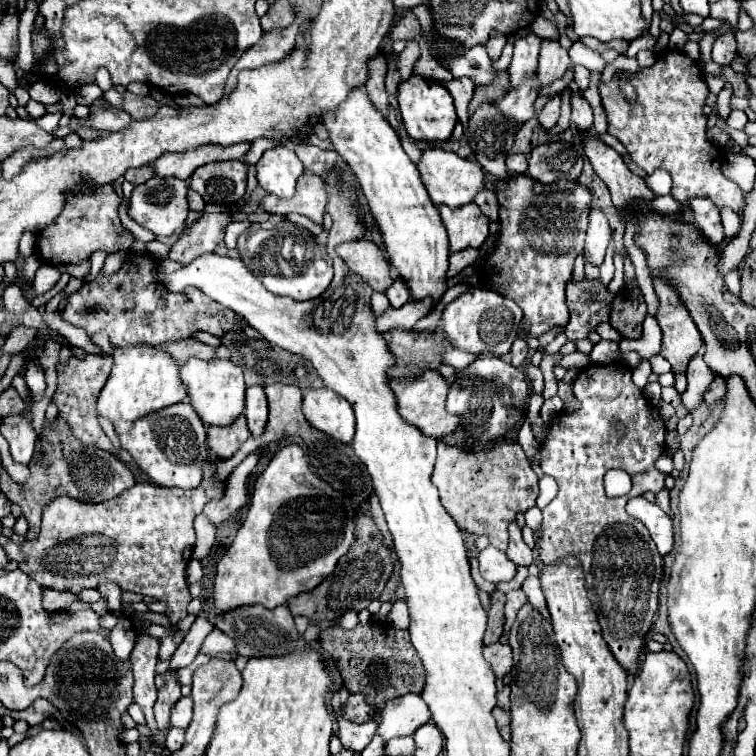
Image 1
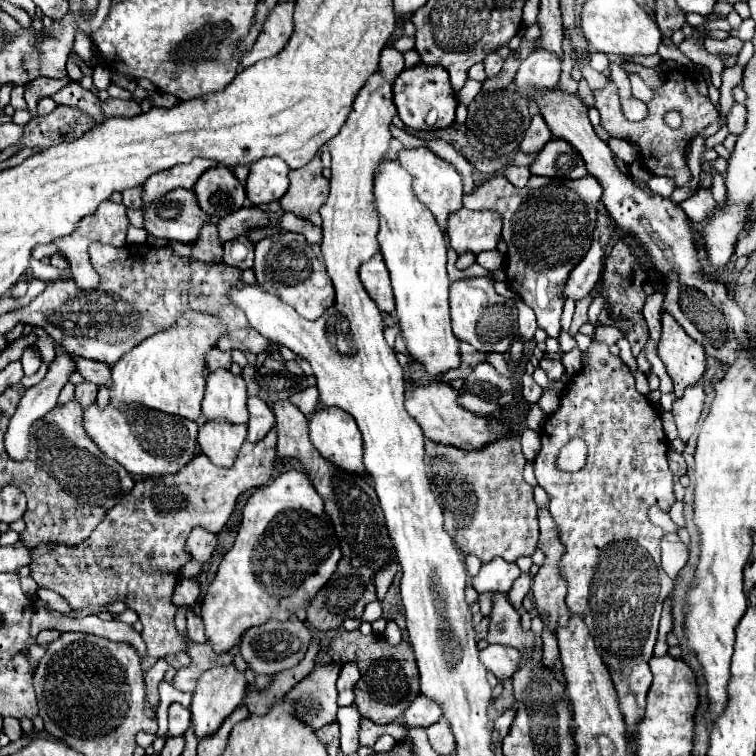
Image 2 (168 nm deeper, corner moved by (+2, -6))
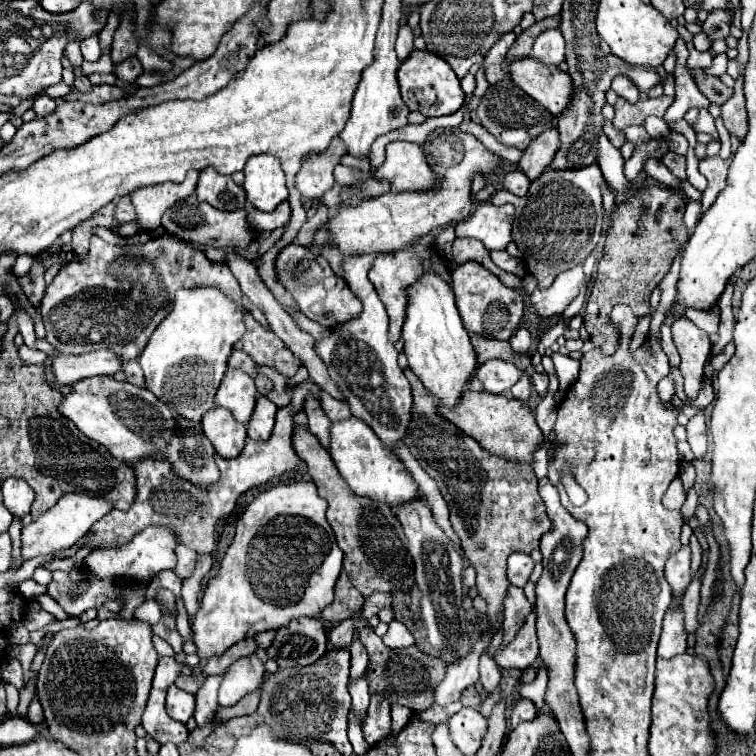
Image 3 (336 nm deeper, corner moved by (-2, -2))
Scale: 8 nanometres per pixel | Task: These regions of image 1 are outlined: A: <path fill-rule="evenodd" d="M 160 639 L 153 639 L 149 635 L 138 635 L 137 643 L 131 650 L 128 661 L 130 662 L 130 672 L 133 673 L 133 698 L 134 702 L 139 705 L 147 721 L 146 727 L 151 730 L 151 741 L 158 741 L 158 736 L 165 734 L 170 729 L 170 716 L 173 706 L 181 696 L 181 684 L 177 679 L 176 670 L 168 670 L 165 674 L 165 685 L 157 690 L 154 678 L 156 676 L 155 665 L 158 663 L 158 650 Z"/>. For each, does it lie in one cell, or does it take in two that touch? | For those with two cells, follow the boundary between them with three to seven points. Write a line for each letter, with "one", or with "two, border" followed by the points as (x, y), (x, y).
A: two, border (158, 690), (153, 706), (153, 716), (160, 732)

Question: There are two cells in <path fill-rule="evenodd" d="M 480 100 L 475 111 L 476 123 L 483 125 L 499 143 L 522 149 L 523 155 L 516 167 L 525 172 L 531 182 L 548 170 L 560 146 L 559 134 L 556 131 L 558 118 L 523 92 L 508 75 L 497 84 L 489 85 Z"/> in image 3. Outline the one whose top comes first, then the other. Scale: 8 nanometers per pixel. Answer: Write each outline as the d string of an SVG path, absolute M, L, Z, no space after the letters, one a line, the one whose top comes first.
M505 75L503 80L497 84L489 85L480 100L475 111L476 123L483 125L503 145L522 149L541 132L557 127L558 118L551 115L551 112L539 105L530 95L523 92L508 75Z
M556 128L546 129L522 148L523 155L516 167L525 172L532 182L548 170L559 146L559 134Z

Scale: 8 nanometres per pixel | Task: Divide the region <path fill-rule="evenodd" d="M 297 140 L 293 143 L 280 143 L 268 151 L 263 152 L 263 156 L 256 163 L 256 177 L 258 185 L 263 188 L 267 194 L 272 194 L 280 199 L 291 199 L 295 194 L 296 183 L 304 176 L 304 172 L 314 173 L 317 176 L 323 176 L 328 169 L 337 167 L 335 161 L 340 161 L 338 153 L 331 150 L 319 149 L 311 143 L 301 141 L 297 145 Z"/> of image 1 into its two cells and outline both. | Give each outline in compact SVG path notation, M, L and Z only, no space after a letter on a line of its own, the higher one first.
M297 140L291 143L293 151L303 165L305 166L306 172L314 173L317 176L323 176L328 169L332 169L337 167L338 164L335 164L335 161L340 161L338 153L333 152L331 150L319 149L319 147L315 145L311 145L311 143L301 141L303 147L301 147L301 143L297 145Z
M280 143L268 151L256 163L258 185L267 194L280 199L291 199L296 183L304 176L305 166L293 151L291 144Z

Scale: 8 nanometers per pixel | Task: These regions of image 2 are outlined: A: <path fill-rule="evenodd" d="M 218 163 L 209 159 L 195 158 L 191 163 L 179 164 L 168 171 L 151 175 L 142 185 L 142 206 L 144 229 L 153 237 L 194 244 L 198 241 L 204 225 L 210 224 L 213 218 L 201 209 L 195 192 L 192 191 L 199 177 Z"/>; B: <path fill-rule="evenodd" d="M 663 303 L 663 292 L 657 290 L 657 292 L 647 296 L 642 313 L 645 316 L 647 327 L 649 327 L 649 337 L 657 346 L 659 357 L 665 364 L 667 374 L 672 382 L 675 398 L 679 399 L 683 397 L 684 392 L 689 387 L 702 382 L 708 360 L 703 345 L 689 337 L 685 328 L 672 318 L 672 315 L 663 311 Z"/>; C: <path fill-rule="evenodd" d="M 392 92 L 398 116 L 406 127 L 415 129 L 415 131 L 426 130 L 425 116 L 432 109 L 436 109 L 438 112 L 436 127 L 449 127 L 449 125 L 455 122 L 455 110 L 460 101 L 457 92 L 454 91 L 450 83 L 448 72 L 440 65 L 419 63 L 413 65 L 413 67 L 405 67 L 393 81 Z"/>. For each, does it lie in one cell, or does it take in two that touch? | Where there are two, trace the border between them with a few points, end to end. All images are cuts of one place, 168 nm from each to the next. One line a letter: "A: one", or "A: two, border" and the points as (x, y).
A: two, border (191, 190), (187, 188), (173, 189), (144, 207)
B: two, border (663, 311), (661, 313), (661, 330), (657, 346)
C: one

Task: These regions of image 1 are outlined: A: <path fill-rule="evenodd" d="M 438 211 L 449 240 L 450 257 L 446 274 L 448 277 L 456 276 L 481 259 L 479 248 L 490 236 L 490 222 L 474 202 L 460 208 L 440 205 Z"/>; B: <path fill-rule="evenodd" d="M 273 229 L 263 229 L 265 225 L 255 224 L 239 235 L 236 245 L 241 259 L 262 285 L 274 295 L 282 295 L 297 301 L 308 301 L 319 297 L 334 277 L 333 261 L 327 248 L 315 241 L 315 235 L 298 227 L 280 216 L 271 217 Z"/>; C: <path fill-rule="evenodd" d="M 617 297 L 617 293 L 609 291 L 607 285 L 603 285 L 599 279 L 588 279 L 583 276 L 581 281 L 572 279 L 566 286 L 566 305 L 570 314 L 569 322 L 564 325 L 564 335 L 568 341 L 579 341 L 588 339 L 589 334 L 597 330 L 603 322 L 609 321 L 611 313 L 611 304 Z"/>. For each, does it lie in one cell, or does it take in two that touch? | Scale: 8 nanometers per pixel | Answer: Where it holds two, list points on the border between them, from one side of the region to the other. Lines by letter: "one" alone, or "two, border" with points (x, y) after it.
A: two, border (478, 249), (476, 247), (467, 247), (450, 254)
B: one
C: one

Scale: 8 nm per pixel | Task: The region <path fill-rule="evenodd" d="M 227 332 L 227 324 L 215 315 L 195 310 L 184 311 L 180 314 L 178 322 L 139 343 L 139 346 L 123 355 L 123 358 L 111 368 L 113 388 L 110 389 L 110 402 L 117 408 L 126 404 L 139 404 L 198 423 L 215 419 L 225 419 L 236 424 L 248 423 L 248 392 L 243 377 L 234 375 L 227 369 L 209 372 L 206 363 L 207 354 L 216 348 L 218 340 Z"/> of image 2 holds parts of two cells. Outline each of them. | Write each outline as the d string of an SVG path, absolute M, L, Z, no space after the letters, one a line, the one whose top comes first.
M195 310L184 311L178 322L139 343L111 368L113 388L110 389L110 402L117 408L139 404L201 423L201 404L207 374L210 373L207 354L216 348L218 340L227 332L227 324L215 315Z
M227 369L207 374L201 412L203 421L225 419L230 423L248 423L248 392L245 380Z

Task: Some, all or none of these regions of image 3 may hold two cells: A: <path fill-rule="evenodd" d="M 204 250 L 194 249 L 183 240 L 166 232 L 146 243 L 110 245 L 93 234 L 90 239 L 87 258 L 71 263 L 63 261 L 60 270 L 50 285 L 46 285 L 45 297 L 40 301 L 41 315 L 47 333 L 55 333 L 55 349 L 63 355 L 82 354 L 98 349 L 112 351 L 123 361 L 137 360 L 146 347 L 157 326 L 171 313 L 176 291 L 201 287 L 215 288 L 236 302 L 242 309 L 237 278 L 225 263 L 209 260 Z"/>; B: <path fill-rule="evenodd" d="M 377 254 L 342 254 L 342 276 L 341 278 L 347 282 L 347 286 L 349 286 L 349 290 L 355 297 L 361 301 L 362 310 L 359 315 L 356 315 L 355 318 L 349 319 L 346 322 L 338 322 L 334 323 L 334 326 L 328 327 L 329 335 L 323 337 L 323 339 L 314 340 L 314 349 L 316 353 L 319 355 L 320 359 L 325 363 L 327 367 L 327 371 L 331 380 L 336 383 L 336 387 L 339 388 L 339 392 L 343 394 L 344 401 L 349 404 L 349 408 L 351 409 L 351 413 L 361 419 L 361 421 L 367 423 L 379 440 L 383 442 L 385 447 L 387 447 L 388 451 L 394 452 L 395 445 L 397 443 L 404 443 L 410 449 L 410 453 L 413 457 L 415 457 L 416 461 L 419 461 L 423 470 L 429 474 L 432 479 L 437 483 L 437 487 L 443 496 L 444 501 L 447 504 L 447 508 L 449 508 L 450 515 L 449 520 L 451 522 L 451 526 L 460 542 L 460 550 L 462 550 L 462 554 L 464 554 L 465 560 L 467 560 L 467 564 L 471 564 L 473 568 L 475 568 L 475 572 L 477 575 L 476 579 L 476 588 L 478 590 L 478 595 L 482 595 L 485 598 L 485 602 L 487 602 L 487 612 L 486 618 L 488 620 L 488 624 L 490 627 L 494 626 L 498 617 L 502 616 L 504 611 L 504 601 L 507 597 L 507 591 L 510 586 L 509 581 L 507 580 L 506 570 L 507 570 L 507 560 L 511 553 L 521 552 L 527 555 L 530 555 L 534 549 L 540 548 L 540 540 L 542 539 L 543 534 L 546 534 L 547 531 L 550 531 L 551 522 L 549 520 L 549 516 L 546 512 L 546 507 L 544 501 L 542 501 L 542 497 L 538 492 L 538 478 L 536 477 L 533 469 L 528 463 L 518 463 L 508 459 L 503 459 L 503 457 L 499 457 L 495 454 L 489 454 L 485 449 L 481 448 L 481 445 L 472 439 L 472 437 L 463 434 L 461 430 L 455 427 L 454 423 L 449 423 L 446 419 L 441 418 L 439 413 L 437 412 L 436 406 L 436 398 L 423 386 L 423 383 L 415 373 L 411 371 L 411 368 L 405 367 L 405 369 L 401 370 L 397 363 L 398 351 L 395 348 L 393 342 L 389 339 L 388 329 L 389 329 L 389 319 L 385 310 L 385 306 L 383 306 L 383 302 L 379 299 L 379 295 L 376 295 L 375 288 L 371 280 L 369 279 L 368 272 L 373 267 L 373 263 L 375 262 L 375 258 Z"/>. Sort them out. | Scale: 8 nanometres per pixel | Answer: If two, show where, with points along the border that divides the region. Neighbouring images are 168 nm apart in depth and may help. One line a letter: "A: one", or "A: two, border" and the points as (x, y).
A: one
B: two, border (402, 370), (409, 383), (412, 397), (410, 422), (403, 440), (404, 442)

